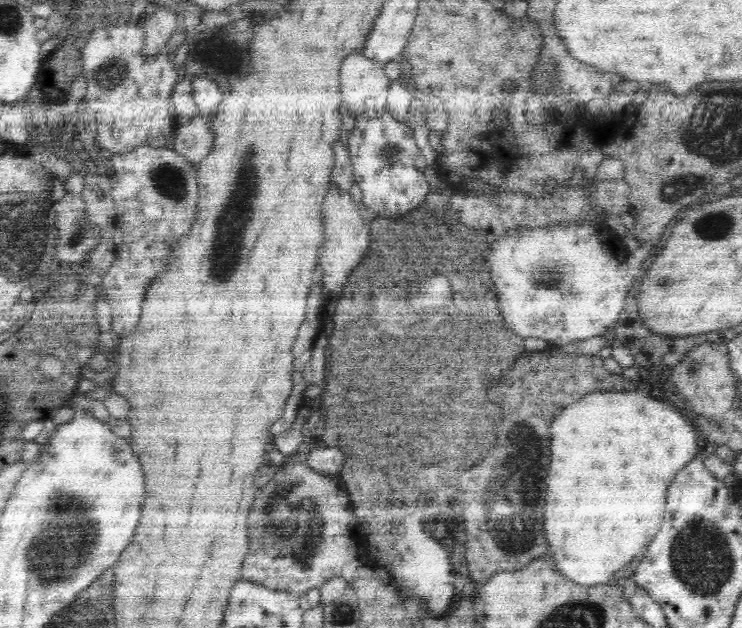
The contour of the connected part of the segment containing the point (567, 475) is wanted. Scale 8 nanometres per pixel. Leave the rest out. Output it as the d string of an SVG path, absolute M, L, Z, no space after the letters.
M634 389L633 391L596 391L584 395L578 402L572 402L568 406L564 406L560 410L560 414L555 414L552 422L548 426L549 434L552 434L552 464L549 462L548 468L548 494L546 494L546 520L544 520L544 532L546 532L546 540L550 544L550 552L556 560L556 571L564 574L565 577L572 579L578 584L584 586L592 586L592 584L602 585L608 583L610 578L614 576L614 572L618 572L620 568L624 568L626 564L630 564L632 560L637 562L636 556L642 554L644 548L652 542L652 538L656 536L656 532L660 531L660 524L664 518L664 504L666 504L666 490L670 487L673 478L696 456L701 455L698 447L697 431L693 423L690 421L689 415L683 415L681 411L676 409L672 403L662 401L647 391Z

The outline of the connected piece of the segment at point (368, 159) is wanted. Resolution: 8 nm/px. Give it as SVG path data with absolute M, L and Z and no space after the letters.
M388 112L376 117L357 117L355 128L346 134L354 180L362 191L361 201L368 210L370 221L377 217L392 218L402 215L427 200L429 182L425 175L426 161L412 134L408 121L400 122Z

